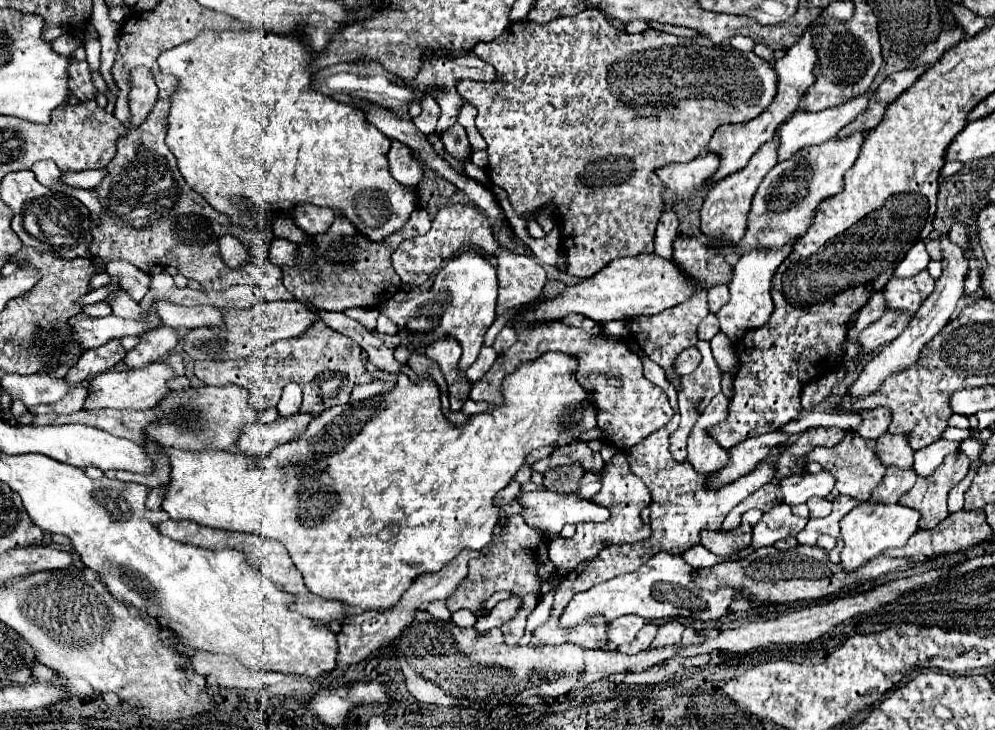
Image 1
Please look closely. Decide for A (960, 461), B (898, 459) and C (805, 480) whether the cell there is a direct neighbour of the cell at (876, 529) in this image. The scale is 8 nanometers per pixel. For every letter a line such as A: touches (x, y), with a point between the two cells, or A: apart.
A: touches (914, 509)
B: apart
C: apart

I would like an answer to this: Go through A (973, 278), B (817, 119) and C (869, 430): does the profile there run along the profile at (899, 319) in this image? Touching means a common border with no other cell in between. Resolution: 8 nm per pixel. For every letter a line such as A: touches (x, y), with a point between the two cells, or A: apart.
A: apart
B: apart
C: apart

